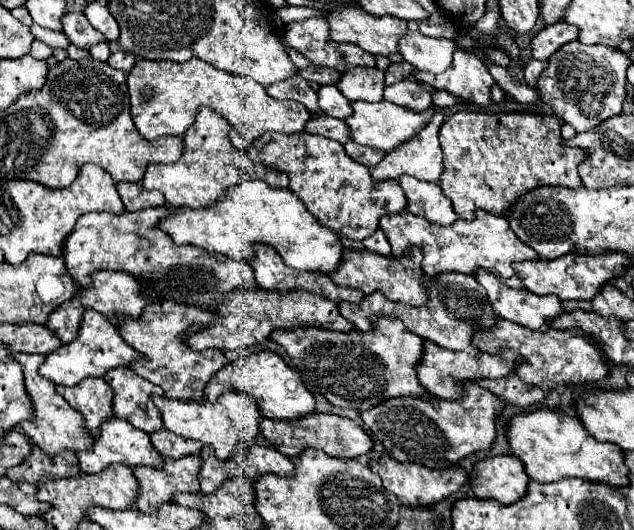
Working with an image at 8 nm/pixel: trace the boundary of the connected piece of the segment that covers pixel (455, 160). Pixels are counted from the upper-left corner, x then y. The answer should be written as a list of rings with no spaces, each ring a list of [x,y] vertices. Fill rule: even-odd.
[[[457,112],[457,114],[451,114],[443,124],[441,124],[441,130],[439,130],[439,140],[441,140],[441,148],[445,152],[445,172],[441,174],[441,190],[443,194],[453,202],[453,208],[455,212],[459,214],[459,218],[475,218],[475,212],[477,208],[483,208],[483,210],[489,210],[493,214],[501,214],[501,216],[507,216],[507,212],[511,210],[513,202],[517,202],[521,196],[527,194],[527,190],[535,190],[535,188],[541,188],[541,186],[563,186],[563,188],[579,188],[581,186],[581,180],[579,180],[579,174],[577,174],[577,166],[589,156],[589,152],[585,152],[583,148],[571,148],[571,146],[565,146],[563,144],[563,136],[561,136],[561,122],[559,118],[555,116],[541,116],[541,114],[485,114],[485,112]]]

